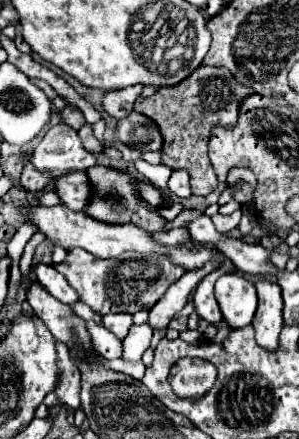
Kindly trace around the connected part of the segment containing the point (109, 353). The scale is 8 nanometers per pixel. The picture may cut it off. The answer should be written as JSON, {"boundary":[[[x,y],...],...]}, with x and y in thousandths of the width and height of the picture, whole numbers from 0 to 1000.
{"boundary":[[[288,733],[308,779],[321,788],[321,797],[355,815],[355,820],[388,820],[408,815],[408,774],[381,761],[368,761],[348,743],[328,743],[314,733]]]}

